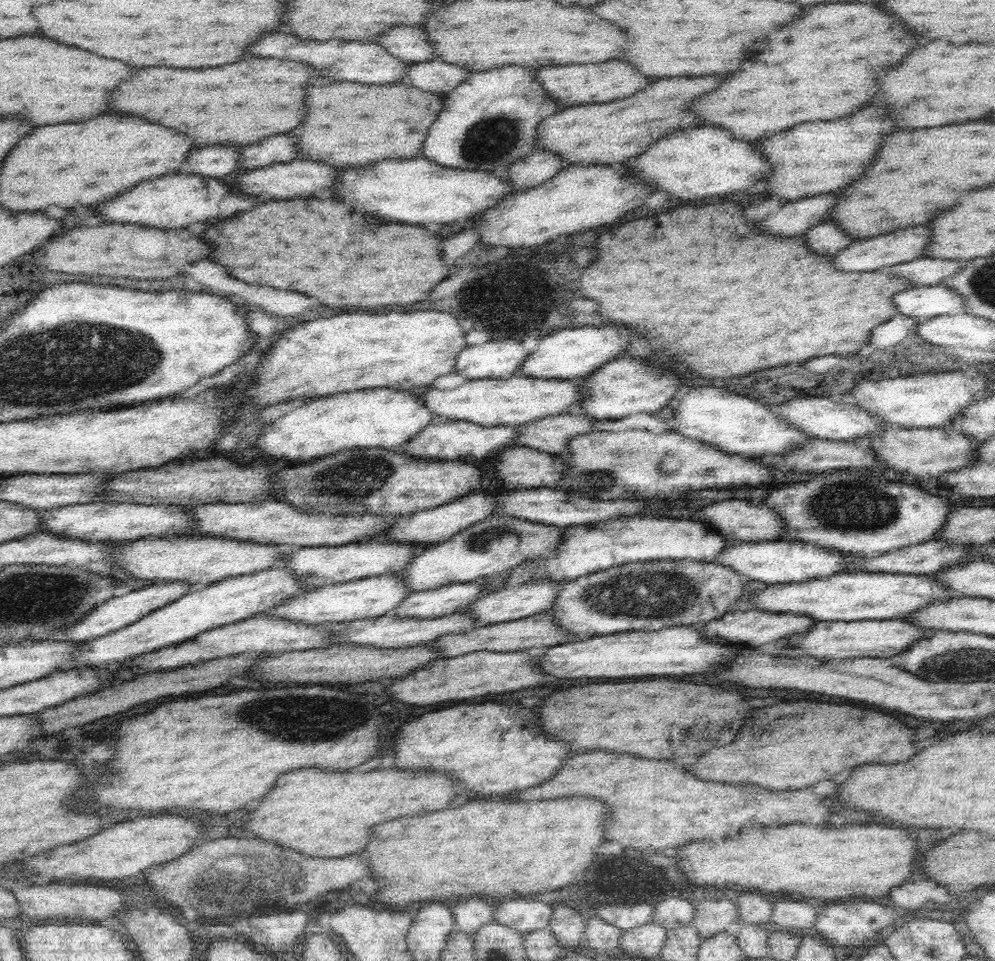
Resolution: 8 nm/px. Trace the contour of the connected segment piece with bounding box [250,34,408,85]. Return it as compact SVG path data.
M272 34L252 44L250 52L260 58L288 58L288 60L308 62L316 66L326 78L341 83L393 85L406 76L406 66L408 66L406 61L394 57L376 41L330 39L326 42L316 42L316 40L302 40L290 34Z

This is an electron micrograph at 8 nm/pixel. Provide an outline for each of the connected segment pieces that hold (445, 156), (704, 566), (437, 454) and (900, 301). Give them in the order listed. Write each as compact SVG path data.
M508 66L504 70L496 68L496 70L472 74L456 90L452 90L444 97L442 112L436 116L434 124L430 126L420 156L448 168L495 173L506 172L510 164L530 156L530 153L536 151L534 148L536 148L538 124L554 116L564 107L558 105L556 99L546 93L544 87L536 81L534 74L536 74L534 68L520 68L520 66Z
M634 562L564 583L556 604L548 611L562 629L574 635L611 635L624 631L698 626L728 614L728 610L742 598L746 581L732 567L716 562Z
M459 420L434 422L424 428L420 435L404 444L399 451L408 452L416 459L434 461L465 461L466 458L486 458L496 452L511 446L511 441L516 439L519 428L511 426L494 425L491 427L478 425L472 421Z
M942 285L913 286L910 290L898 292L894 296L894 305L899 314L919 320L952 316L966 310L964 299Z

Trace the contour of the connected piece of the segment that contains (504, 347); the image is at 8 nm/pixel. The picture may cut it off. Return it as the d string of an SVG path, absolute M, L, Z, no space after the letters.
M516 340L470 344L458 354L455 372L468 381L511 378L520 374L528 354Z

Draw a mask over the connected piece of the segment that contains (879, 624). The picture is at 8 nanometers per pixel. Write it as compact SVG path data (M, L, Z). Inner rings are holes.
M888 619L888 620L859 620L852 622L844 621L820 621L818 624L814 624L814 628L810 628L808 632L802 632L802 634L792 634L788 638L782 638L780 643L786 646L794 646L794 648L800 648L804 652L806 657L820 656L821 661L830 661L822 660L822 658L840 658L840 660L846 660L846 658L860 658L870 656L870 658L888 658L899 654L902 650L906 650L922 640L922 638L930 638L936 629L918 627L914 623L908 623L904 619Z

